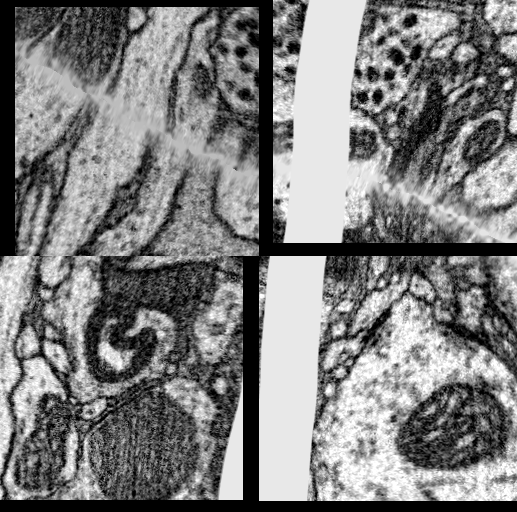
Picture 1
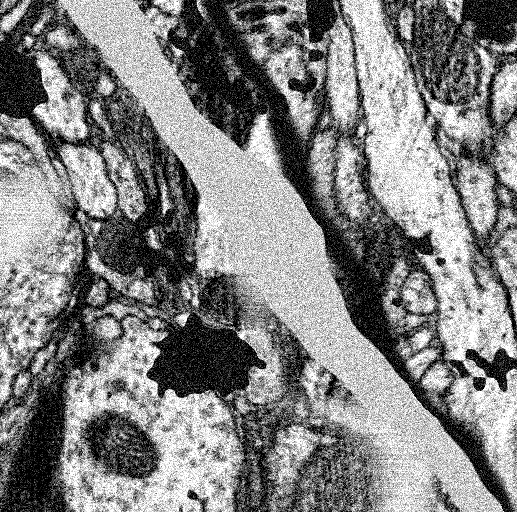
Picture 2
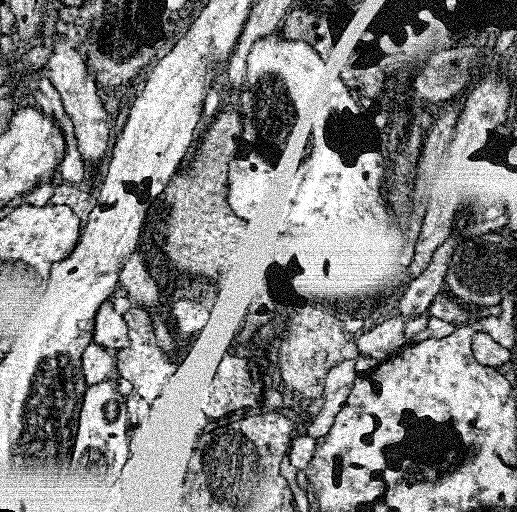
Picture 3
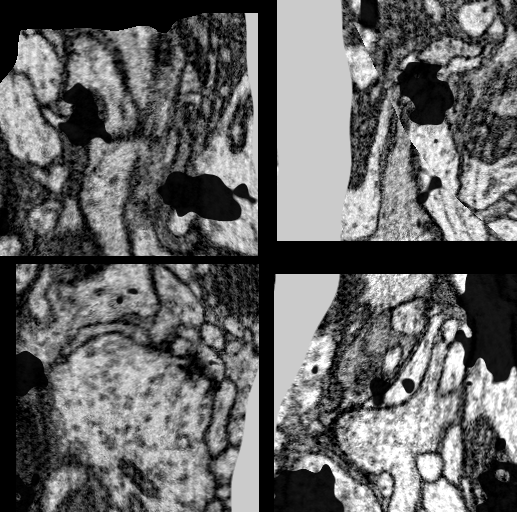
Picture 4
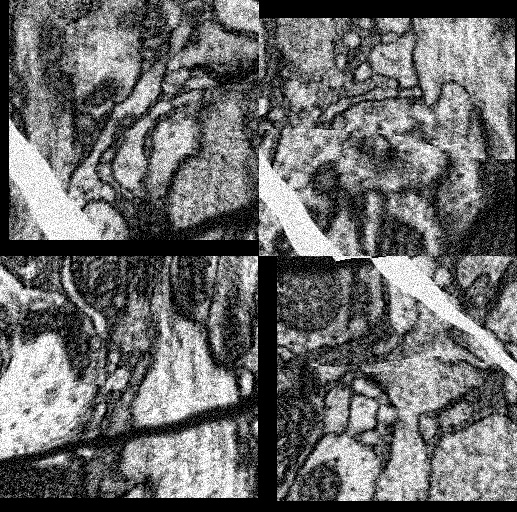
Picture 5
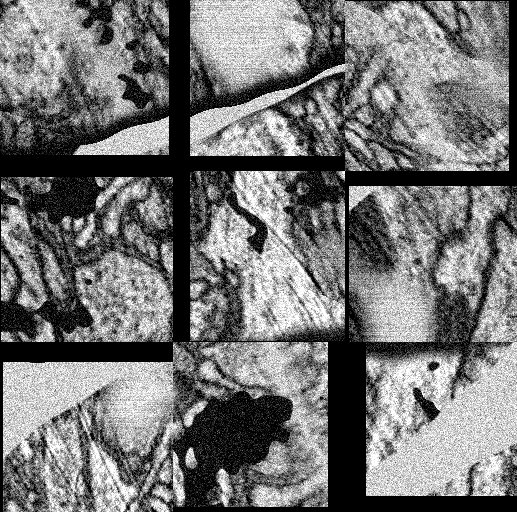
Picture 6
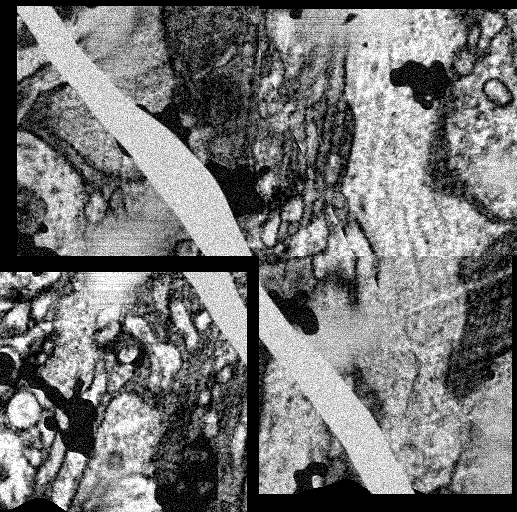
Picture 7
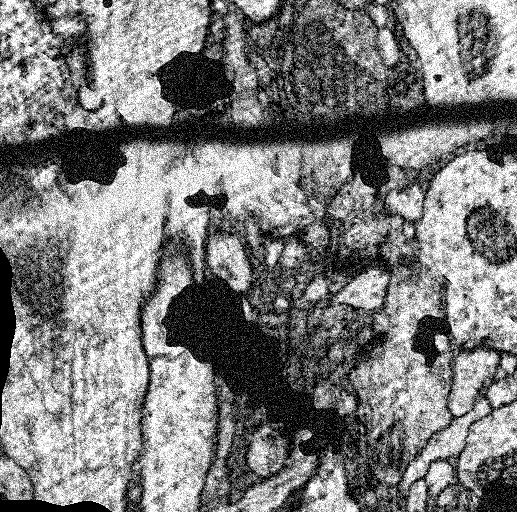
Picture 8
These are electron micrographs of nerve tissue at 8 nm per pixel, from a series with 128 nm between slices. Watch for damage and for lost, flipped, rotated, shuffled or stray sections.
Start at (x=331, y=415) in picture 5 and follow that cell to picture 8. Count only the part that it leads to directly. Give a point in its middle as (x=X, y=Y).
(x=441, y=474)

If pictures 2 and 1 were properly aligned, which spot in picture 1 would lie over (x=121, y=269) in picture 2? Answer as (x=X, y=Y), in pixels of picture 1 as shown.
(x=450, y=234)

